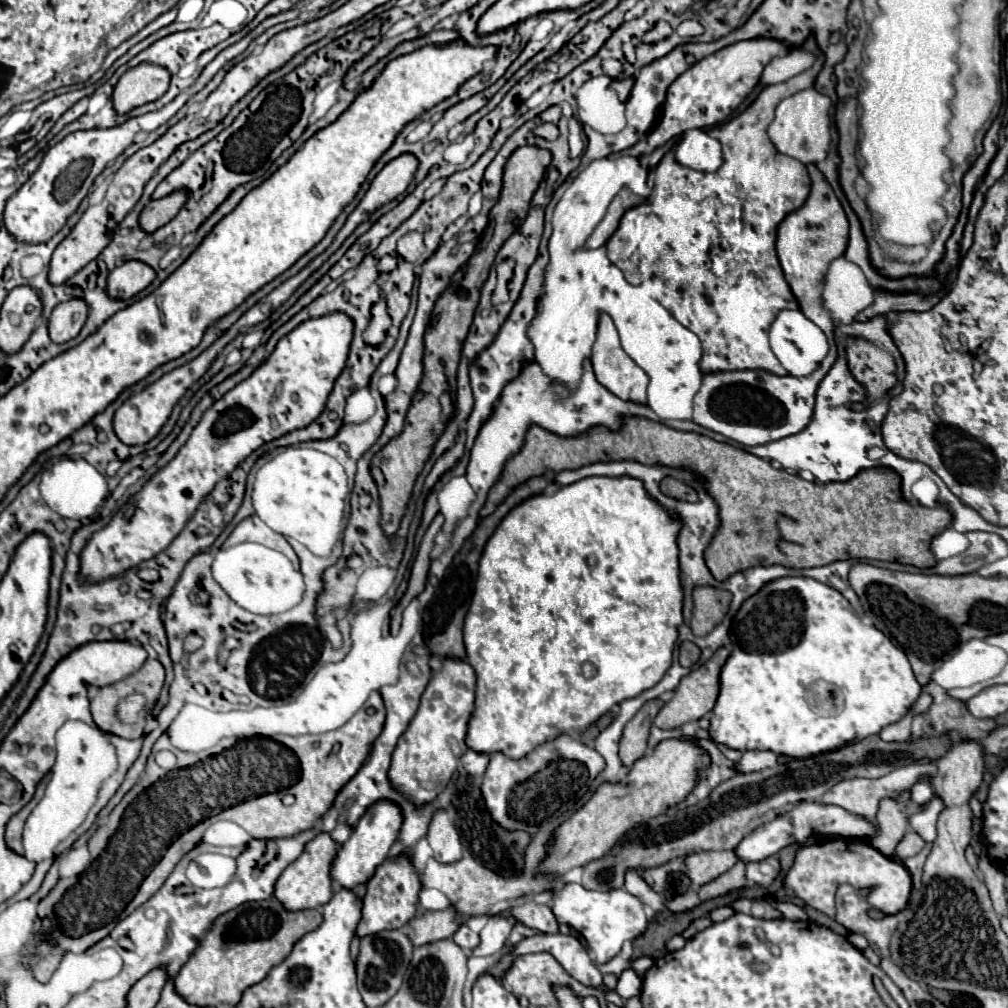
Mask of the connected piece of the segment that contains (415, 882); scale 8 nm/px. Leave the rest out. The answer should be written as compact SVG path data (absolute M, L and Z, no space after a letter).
M406 853L386 859L368 881L368 891L362 907L362 921L358 923L356 935L362 939L370 933L380 933L384 929L404 927L418 911L418 893L422 889L420 873Z

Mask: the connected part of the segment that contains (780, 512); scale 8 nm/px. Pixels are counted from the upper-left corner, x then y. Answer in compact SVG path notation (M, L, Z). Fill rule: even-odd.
M624 417L622 427L618 431L596 425L586 433L580 433L574 437L560 437L556 433L550 433L548 429L532 425L526 433L522 449L506 461L500 479L488 491L488 499L480 509L480 517L490 515L516 485L524 483L534 475L542 475L550 469L552 471L576 469L596 461L618 461L618 459L640 461L644 465L656 465L656 463L672 465L672 467L686 465L692 471L706 477L706 489L716 499L720 507L720 519L722 519L718 533L714 535L710 547L706 549L706 565L714 575L714 579L720 583L738 571L758 567L758 565L770 565L770 563L792 567L792 569L804 569L804 567L828 565L842 559L880 559L880 561L898 561L902 565L914 565L918 569L928 569L936 565L936 559L930 553L928 543L932 537L944 531L952 519L942 505L930 509L922 505L908 505L906 501L902 501L898 475L886 469L870 469L868 473L862 475L862 479L856 477L846 483L820 483L820 485L808 483L798 475L786 473L784 469L780 471L774 469L766 459L746 453L744 449L732 447L728 443L718 443L700 433L678 431L678 429L666 427L664 423L656 423L644 417Z

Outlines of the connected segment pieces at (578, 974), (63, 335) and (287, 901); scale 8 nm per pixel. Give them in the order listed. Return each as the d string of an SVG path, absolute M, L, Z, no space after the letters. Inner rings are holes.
M540 933L540 935L520 941L518 945L514 945L514 951L510 955L506 955L502 961L498 961L496 969L490 969L488 973L492 973L494 977L500 979L516 955L542 953L542 951L550 953L566 969L566 973L572 975L582 985L602 987L602 973L598 971L596 963L588 955L588 951L582 947L582 943L576 937L562 935L562 933L556 933L556 935Z
M82 299L56 305L48 319L50 339L54 343L66 343L74 339L80 333L82 325L86 323L86 315L88 315L88 307Z
M320 833L316 835L302 851L302 855L292 861L282 875L276 881L276 889L274 895L278 901L282 901L282 905L286 905L286 909L290 911L298 911L298 909L318 909L322 905L326 905L326 901L330 901L332 897L332 877L330 877L330 869L332 869L332 861L338 853L340 845L330 837L330 833Z

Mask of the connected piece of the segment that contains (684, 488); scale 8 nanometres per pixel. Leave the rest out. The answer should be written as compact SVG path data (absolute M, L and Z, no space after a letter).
M666 477L666 479L662 481L660 487L662 487L662 491L664 491L666 495L672 495L672 497L676 497L676 499L698 501L698 493L696 493L696 489L692 489L690 485L686 485L686 483L682 483L682 481L674 479L674 477Z

